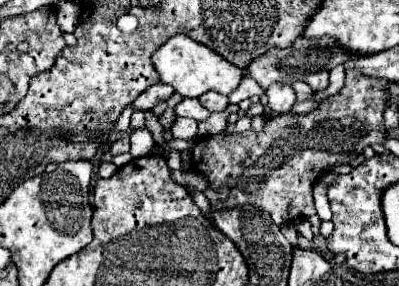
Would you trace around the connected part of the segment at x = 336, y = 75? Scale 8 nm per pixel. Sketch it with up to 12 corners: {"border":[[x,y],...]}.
{"border":[[343,65],[329,71],[330,84],[323,91],[315,91],[316,101],[338,93],[344,86]]}

